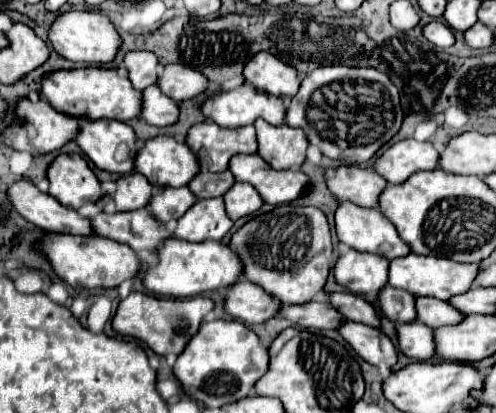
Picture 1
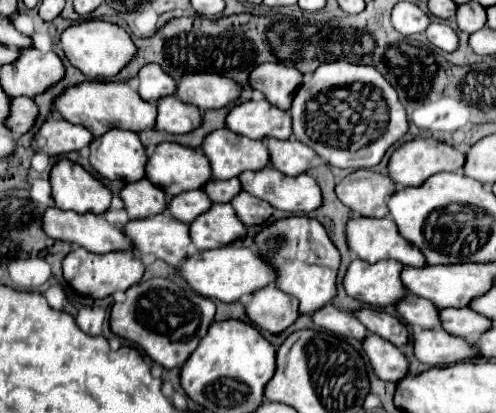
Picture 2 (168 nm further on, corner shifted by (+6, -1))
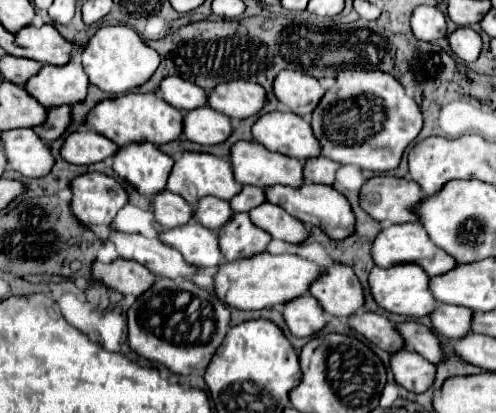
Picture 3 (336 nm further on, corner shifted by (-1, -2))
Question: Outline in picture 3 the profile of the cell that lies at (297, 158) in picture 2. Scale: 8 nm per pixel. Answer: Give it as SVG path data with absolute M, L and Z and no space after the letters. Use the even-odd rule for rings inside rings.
M317 156L315 160L303 162L303 178L305 182L317 182L317 184L333 184L335 182L335 170L339 168L337 162Z

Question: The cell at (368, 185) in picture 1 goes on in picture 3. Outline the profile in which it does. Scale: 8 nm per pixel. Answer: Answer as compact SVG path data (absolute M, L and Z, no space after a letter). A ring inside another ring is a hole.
M375 176L367 180L359 192L359 204L361 208L375 218L377 222L391 222L391 224L403 224L403 222L415 222L415 214L411 212L413 206L421 202L423 194L419 184L415 184L409 178L397 178L397 176Z

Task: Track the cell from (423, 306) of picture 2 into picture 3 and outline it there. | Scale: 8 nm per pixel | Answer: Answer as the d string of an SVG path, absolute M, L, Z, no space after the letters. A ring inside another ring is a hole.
M439 302L439 306L435 306L435 312L429 314L429 320L439 336L449 340L459 340L469 332L471 314L473 310L469 308Z

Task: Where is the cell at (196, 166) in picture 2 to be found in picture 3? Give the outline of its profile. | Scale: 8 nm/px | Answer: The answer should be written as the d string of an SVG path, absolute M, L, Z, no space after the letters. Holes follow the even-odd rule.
M183 152L181 158L175 160L175 164L173 164L173 170L171 170L169 180L167 180L167 188L171 192L183 196L193 206L203 196L215 196L215 198L229 200L241 190L241 184L235 182L235 178L231 174L229 160L217 158L217 156L207 154L207 152ZM191 188L193 188L193 192L191 192Z

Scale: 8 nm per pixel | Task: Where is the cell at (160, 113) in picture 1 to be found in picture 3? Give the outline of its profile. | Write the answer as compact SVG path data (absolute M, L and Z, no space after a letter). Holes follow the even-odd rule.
M209 106L193 108L183 116L183 136L197 144L219 144L231 134L231 120Z

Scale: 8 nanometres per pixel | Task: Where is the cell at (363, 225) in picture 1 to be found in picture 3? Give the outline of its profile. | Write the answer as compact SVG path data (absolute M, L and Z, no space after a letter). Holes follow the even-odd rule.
M407 222L407 224L395 224L395 226L389 226L385 230L381 230L377 234L377 238L373 240L373 248L371 248L371 256L373 256L373 262L381 268L391 268L391 266L397 266L397 264L407 264L407 262L415 262L419 264L429 276L437 276L437 274L445 274L449 272L451 268L455 268L455 260L445 254L441 248L437 248L427 232L423 230L423 226L419 222Z

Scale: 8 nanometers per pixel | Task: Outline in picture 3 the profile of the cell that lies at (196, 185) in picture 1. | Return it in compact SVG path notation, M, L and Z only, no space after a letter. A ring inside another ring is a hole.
M249 184L243 186L243 190L229 200L229 204L231 204L231 208L235 208L235 212L249 212L251 208L255 208L263 202L265 202L263 190L261 188L251 188Z

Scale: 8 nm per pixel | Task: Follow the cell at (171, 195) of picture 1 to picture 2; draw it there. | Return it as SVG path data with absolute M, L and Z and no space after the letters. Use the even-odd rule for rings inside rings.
M188 191L188 193L180 193L176 197L172 197L168 201L168 213L184 223L192 223L198 215L206 213L214 203L210 201L210 197L202 191Z

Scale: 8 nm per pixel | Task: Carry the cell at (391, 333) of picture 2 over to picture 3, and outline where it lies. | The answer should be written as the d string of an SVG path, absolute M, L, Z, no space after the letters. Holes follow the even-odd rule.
M401 322L395 326L395 330L401 334L407 350L421 354L423 358L427 358L433 364L441 362L443 354L441 354L439 338L427 326L419 322Z

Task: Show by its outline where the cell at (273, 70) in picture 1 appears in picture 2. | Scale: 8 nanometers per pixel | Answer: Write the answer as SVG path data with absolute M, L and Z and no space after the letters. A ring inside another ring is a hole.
M262 63L252 71L250 85L262 91L272 105L290 109L294 93L302 85L302 73L282 63Z

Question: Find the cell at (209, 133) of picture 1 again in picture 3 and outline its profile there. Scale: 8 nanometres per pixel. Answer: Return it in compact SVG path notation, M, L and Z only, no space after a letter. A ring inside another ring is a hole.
M239 140L231 146L229 154L233 176L239 184L253 186L271 186L271 184L287 184L301 186L303 184L303 162L283 156L279 152L269 152L257 142Z

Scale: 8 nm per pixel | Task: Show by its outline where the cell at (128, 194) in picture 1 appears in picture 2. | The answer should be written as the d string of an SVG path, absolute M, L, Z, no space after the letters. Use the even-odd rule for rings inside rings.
M148 179L126 183L120 191L120 197L130 219L146 219L158 213L166 213L168 209L168 199L164 191L160 191L160 187L156 187Z

